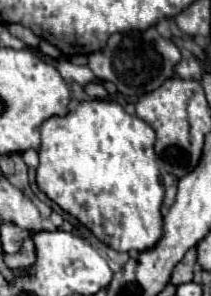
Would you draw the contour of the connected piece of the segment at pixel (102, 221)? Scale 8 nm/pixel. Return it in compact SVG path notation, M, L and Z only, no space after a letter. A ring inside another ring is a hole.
M92 99L82 101L76 111L64 117L50 117L44 121L40 135L40 165L36 169L36 183L40 191L44 191L54 203L114 251L148 251L160 241L164 185L154 153L156 133L146 125L146 121L136 115L128 115L112 99Z

